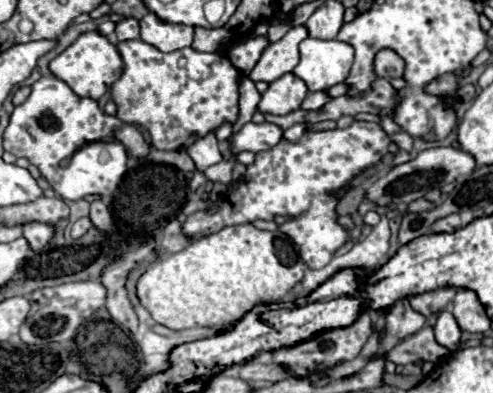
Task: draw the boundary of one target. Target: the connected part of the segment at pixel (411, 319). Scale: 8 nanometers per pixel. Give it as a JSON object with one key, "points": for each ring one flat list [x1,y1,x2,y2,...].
{"points":[[408,297,398,299,386,313,386,331,380,333,382,349,392,349,404,337,420,331,424,327,424,323,426,323,424,315,416,313,410,307]]}

